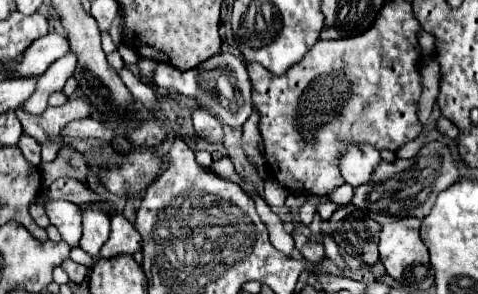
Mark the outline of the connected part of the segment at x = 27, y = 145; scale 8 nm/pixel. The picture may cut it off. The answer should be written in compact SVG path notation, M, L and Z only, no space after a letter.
M23 135L21 141L19 141L19 149L21 153L25 155L25 159L31 163L31 165L39 165L41 163L41 145L31 139L29 135Z

